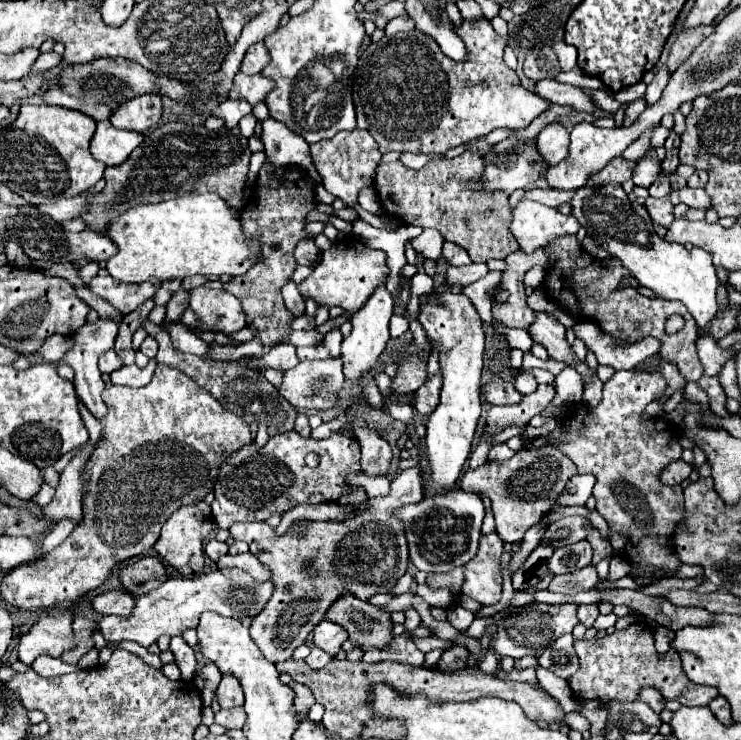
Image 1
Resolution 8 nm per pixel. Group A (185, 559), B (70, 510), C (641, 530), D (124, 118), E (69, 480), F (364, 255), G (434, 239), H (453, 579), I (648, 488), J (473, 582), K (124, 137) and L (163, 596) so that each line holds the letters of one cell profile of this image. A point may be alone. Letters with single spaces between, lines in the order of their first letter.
A
B E
C I
D
F
G
H
J
K
L

